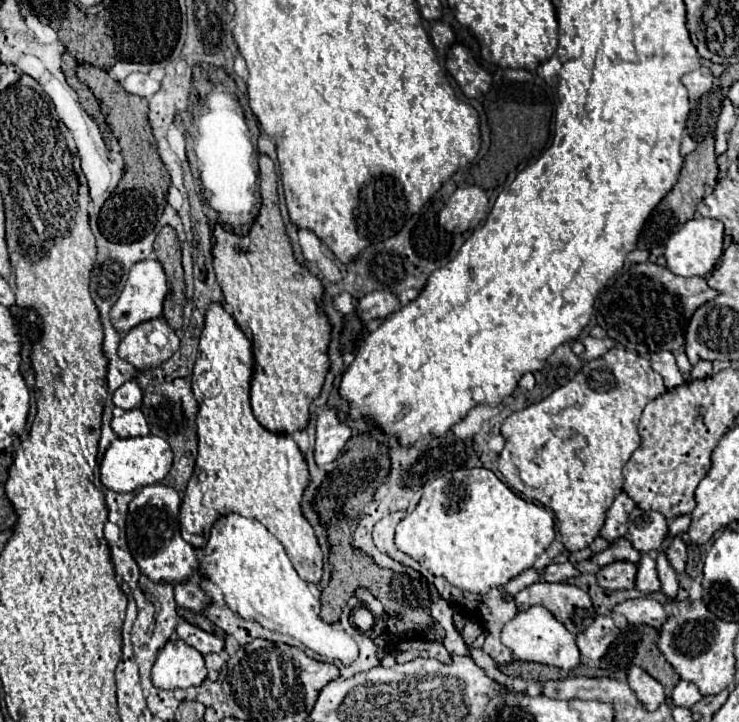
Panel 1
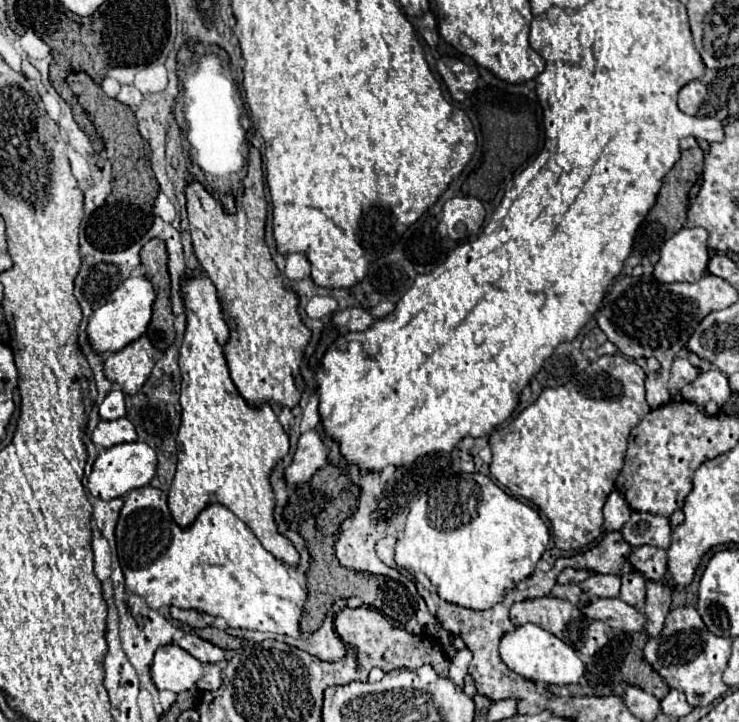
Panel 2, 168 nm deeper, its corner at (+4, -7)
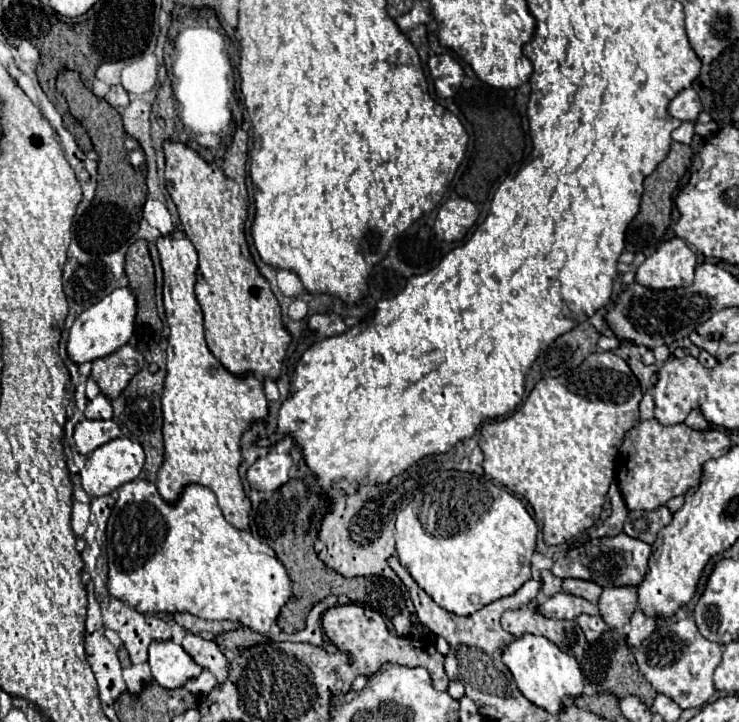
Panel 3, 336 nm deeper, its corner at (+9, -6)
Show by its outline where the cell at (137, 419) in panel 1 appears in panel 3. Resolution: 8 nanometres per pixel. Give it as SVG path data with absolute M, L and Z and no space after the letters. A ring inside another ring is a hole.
M82 420L74 430L74 444L80 454L88 456L98 446L120 436L122 430L114 420Z

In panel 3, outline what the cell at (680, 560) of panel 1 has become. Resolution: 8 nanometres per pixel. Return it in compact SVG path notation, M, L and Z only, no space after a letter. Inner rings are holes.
M618 534L614 538L598 538L584 546L572 548L566 556L558 558L552 566L552 574L558 578L580 578L590 580L600 586L638 586L648 574L648 558L652 548L642 540L630 538L626 534Z

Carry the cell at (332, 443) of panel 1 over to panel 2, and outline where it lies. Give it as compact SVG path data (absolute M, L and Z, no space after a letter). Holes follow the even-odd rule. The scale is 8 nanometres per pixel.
M307 431L299 437L297 451L293 455L291 465L283 471L283 479L287 487L297 487L301 483L307 483L317 469L321 469L327 463L327 449L317 435L317 431Z

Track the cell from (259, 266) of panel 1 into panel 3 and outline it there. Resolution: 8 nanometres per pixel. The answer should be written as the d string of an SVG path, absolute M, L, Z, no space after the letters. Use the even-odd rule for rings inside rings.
M236 130L226 156L212 164L180 142L166 142L164 154L166 190L178 208L182 228L200 260L196 296L204 312L208 348L230 374L268 376L276 382L282 374L282 362L292 336L284 328L280 304L268 280L254 264L246 242L244 226L250 206L246 190L248 134Z

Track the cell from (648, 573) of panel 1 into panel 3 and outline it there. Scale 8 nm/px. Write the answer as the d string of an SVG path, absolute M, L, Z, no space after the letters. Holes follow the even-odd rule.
M610 586L604 588L598 608L604 622L610 628L620 630L630 618L638 604L638 588L636 586Z

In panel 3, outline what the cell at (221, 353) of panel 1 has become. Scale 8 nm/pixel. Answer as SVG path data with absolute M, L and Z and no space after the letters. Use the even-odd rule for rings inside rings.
M182 232L158 238L158 252L164 270L164 308L170 326L166 382L162 394L164 414L164 464L158 470L156 488L160 496L174 504L188 484L202 484L220 498L226 520L250 532L250 498L240 480L240 438L254 424L268 416L264 388L256 376L232 376L208 350L204 340L204 316L194 286L198 256Z

